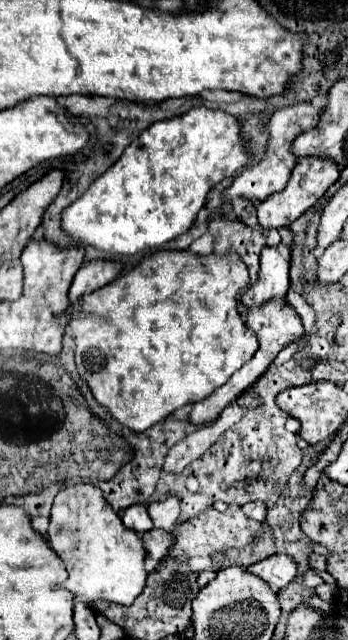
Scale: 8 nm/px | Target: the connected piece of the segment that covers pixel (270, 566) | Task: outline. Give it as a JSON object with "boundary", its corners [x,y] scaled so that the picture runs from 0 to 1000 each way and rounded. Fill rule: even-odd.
{"boundary":[[[779,867],[773,873],[756,873],[710,886],[710,892],[750,902],[796,927],[848,905],[853,883],[825,867]]]}

